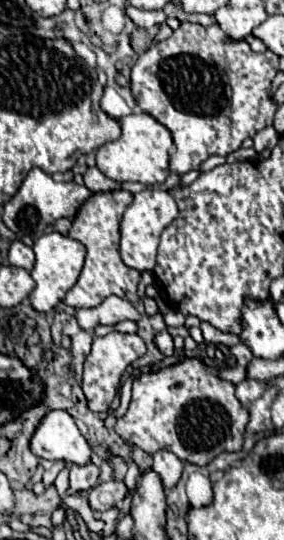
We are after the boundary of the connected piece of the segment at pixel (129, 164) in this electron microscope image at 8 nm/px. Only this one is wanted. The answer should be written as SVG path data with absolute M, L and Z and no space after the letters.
M145 112L123 116L119 118L119 124L121 136L113 142L103 144L97 150L97 168L115 182L165 182L165 178L169 176L169 148L173 148L173 138L169 136L169 130Z

